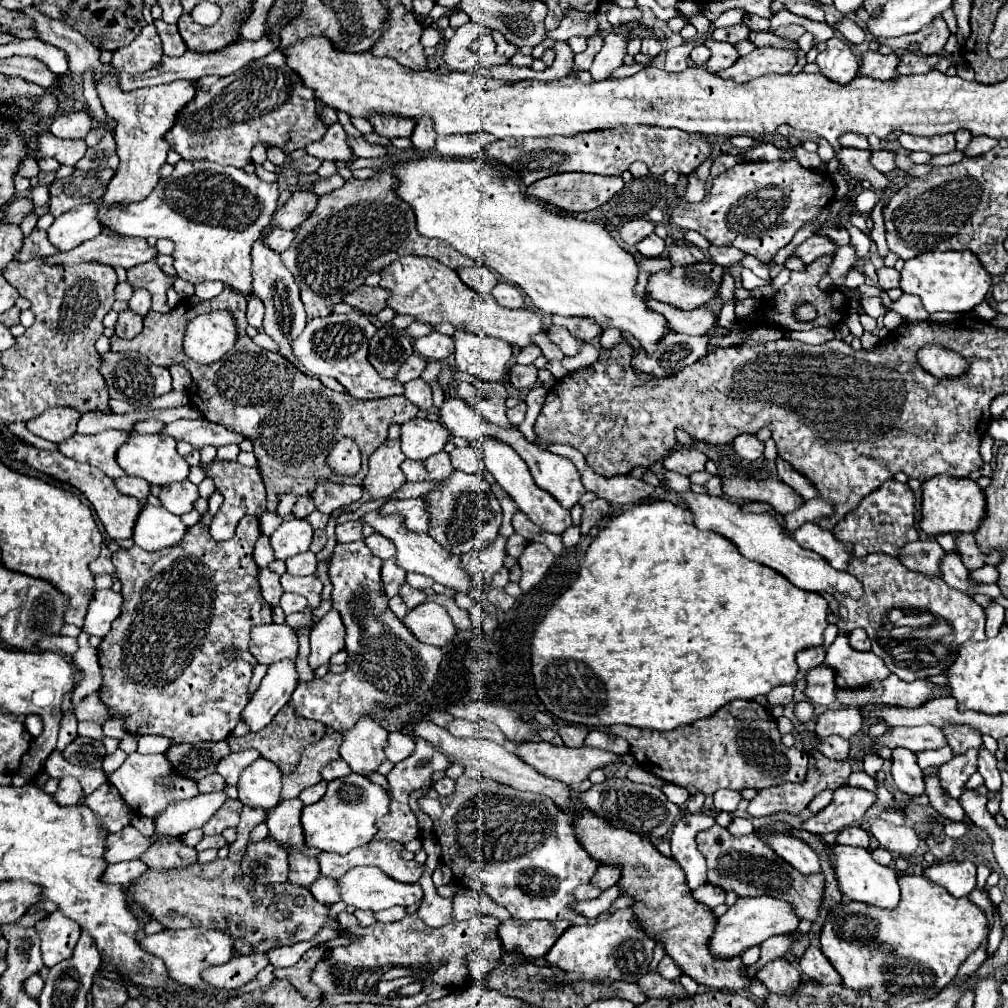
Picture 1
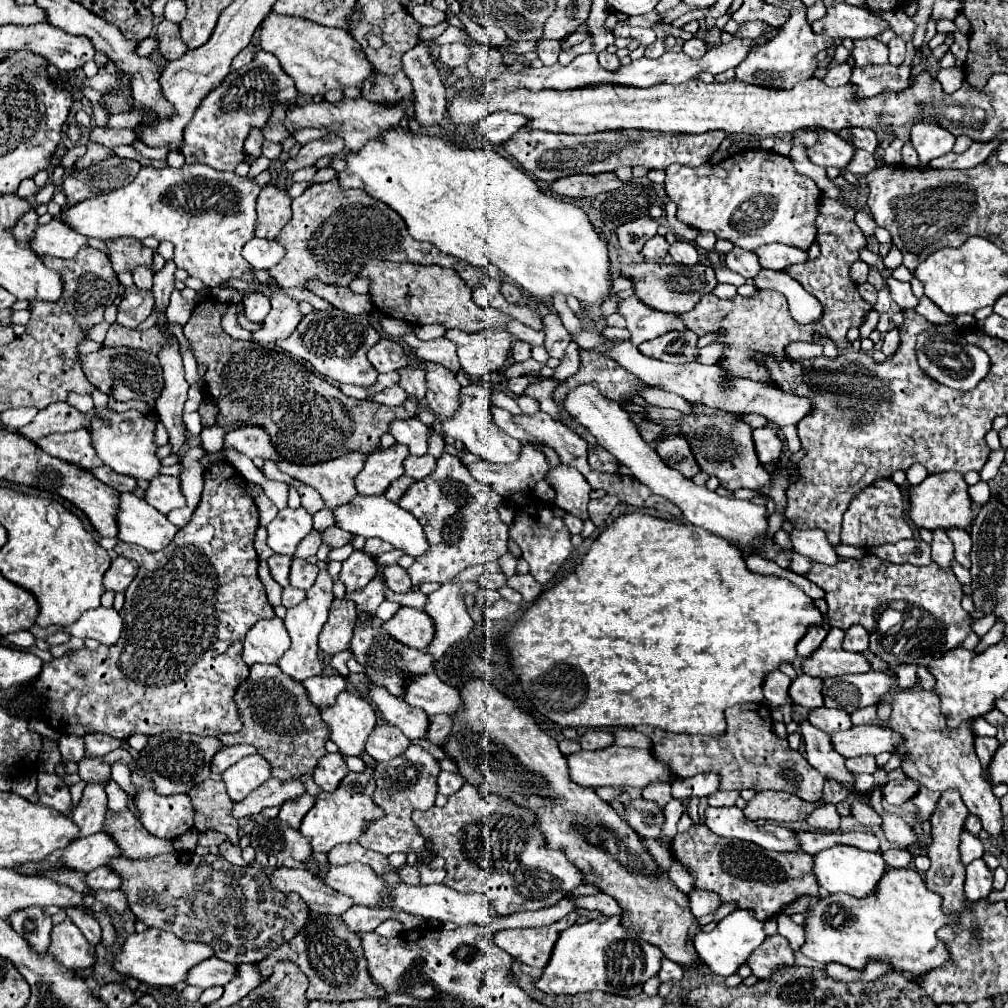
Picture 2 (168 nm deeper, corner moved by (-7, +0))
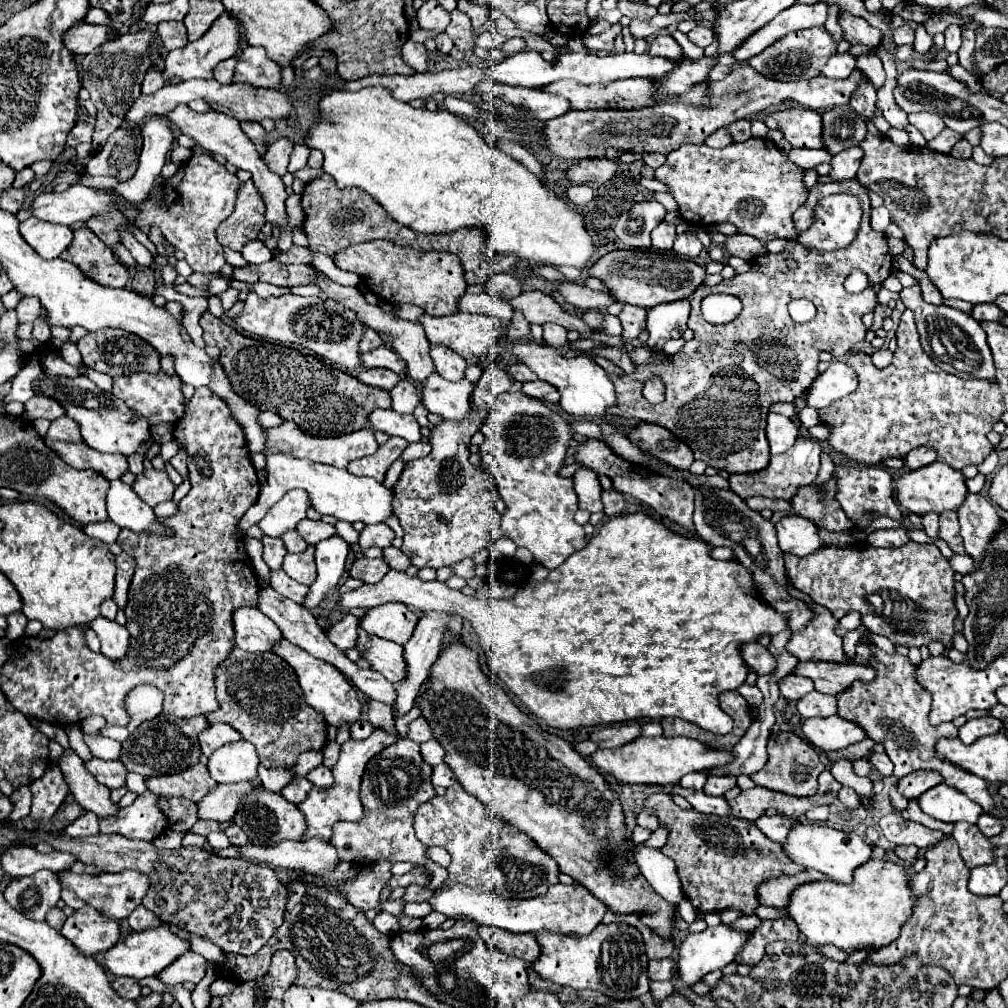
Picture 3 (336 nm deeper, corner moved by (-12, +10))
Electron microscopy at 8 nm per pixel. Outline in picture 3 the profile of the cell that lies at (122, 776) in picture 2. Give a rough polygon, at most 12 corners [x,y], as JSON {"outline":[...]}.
{"outline":[[128,773],[128,791],[142,795],[146,791],[144,777]]}

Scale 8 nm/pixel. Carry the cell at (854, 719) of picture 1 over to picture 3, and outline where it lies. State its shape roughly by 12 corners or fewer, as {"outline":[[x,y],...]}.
{"outline":[[812,691],[798,699],[802,719],[830,717],[836,697]]}

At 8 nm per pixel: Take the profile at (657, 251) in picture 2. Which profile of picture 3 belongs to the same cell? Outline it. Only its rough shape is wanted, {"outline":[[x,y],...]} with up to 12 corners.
{"outline":[[666,221],[652,231],[652,247],[670,251],[676,227]]}

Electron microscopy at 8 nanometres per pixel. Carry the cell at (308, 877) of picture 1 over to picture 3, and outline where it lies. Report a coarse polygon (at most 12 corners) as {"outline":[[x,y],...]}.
{"outline":[[258,787],[232,821],[254,845],[300,841],[304,815]]}

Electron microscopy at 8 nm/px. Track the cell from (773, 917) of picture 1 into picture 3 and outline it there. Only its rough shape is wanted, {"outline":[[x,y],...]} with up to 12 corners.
{"outline":[[718,925],[690,933],[676,975],[688,987],[732,963],[748,933]]}

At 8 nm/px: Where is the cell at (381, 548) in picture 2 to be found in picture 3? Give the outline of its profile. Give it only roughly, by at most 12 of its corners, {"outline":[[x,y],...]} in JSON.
{"outline":[[366,525],[360,531],[360,549],[388,547],[394,531]]}

